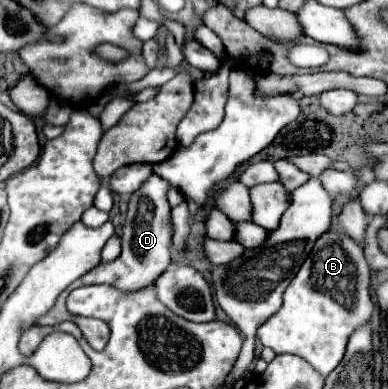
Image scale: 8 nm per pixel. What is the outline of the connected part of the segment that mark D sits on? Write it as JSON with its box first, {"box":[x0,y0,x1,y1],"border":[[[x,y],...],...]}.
{"box":[36,174,172,350],"border":[[[152,174],[130,198],[130,208],[126,214],[126,224],[122,230],[122,254],[114,260],[114,262],[102,262],[96,268],[92,268],[90,272],[86,272],[84,276],[80,276],[78,280],[74,280],[58,298],[56,304],[50,308],[50,312],[46,312],[44,316],[40,316],[36,320],[38,326],[56,326],[64,320],[74,320],[80,328],[84,338],[88,340],[88,344],[96,350],[102,350],[108,342],[108,334],[110,329],[103,321],[86,318],[80,316],[72,316],[66,310],[66,296],[72,290],[86,286],[86,284],[110,284],[122,292],[134,292],[136,288],[144,288],[148,284],[152,284],[156,280],[156,276],[160,276],[160,272],[164,272],[164,268],[168,268],[168,264],[172,262],[172,254],[170,254],[170,240],[172,240],[172,224],[170,224],[170,204],[166,200],[166,190],[170,188],[170,184]]]}

